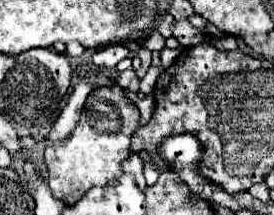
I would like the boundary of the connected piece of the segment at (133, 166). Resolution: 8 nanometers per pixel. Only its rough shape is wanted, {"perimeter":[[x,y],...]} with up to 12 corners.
{"perimeter":[[137,154],[123,162],[123,170],[135,174],[141,190],[147,186],[143,178],[143,160]]}

